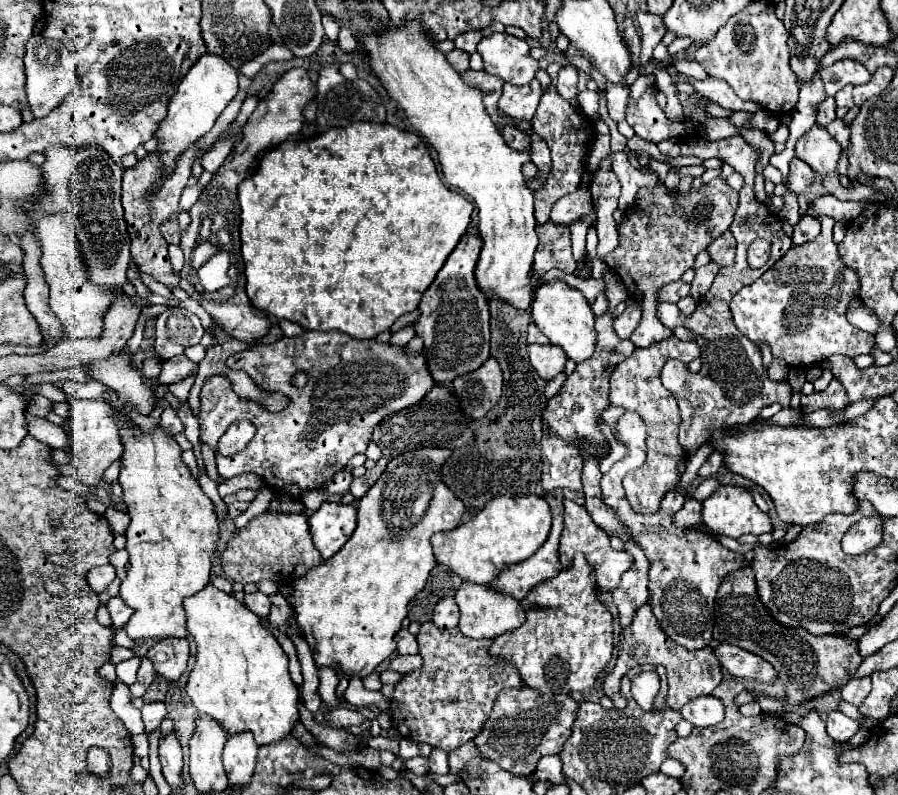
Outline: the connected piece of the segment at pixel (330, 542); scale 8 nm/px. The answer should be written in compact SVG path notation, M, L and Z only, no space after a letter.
M321 504L321 508L309 518L311 538L323 560L331 558L343 548L355 526L357 508L353 504Z

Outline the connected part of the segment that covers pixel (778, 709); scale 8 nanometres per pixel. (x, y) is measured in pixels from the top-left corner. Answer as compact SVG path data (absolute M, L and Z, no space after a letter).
M759 698L759 702L761 702L763 712L767 712L767 714L783 714L785 712L783 704L777 702L777 700L773 700L773 698Z

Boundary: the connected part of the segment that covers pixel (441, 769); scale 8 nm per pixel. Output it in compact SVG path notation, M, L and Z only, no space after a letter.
M435 750L429 756L429 766L433 774L447 774L449 766L447 766L447 752L445 750Z

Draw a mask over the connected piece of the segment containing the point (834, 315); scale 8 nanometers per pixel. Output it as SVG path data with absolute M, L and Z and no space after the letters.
M821 216L819 222L821 234L815 240L787 250L755 284L743 286L731 300L733 320L741 334L755 344L767 344L773 356L785 360L789 366L811 366L833 354L853 358L869 354L875 346L873 334L851 326L845 318L851 302L861 300L859 276L839 262L833 240L835 220Z

